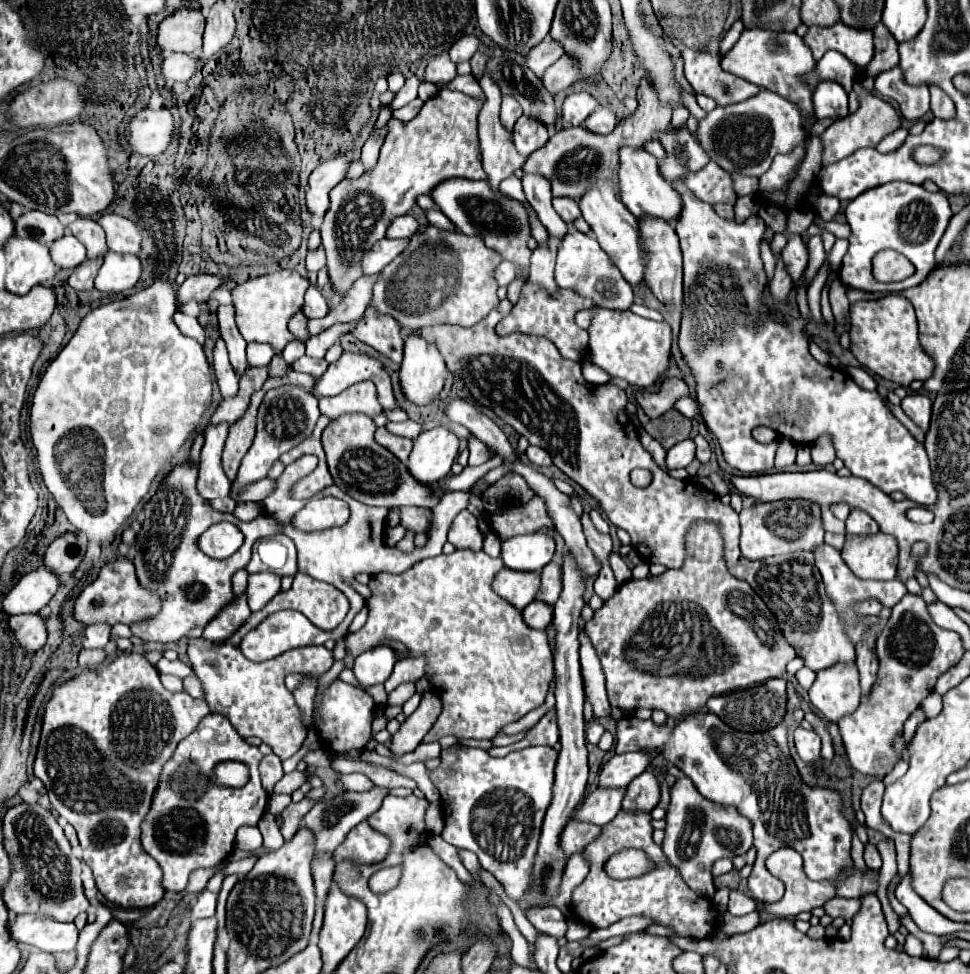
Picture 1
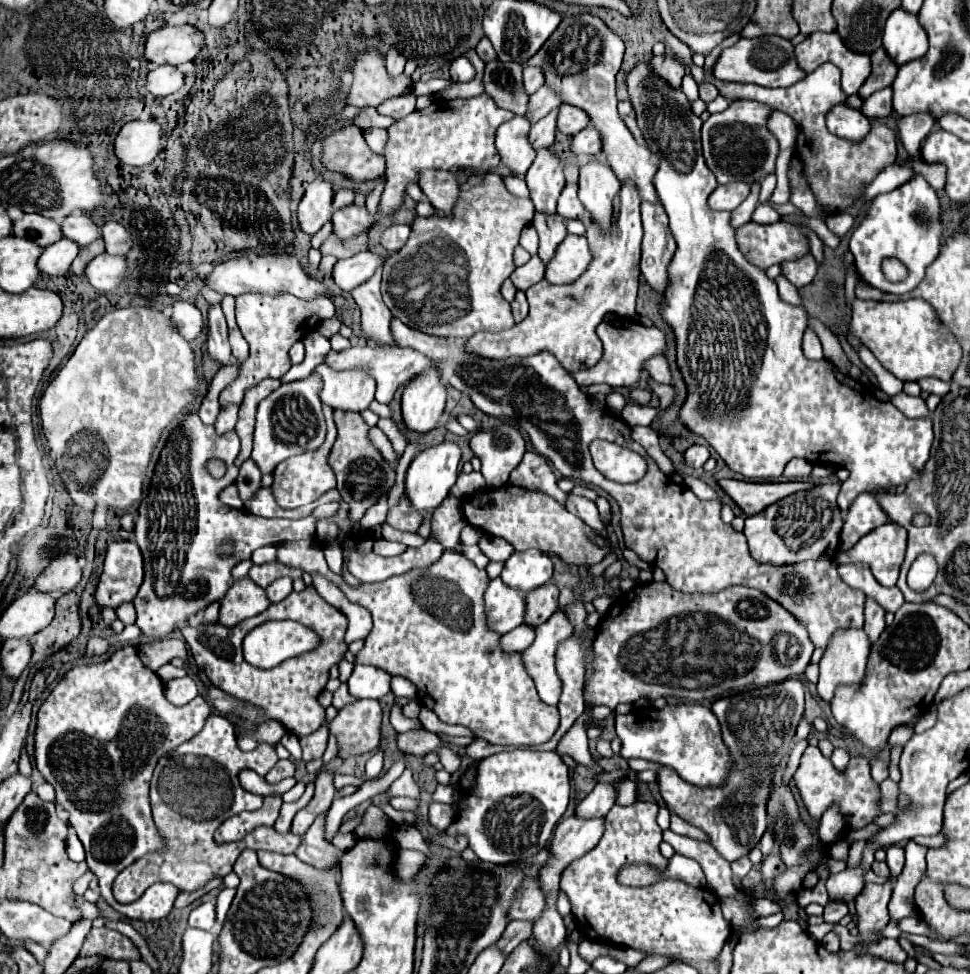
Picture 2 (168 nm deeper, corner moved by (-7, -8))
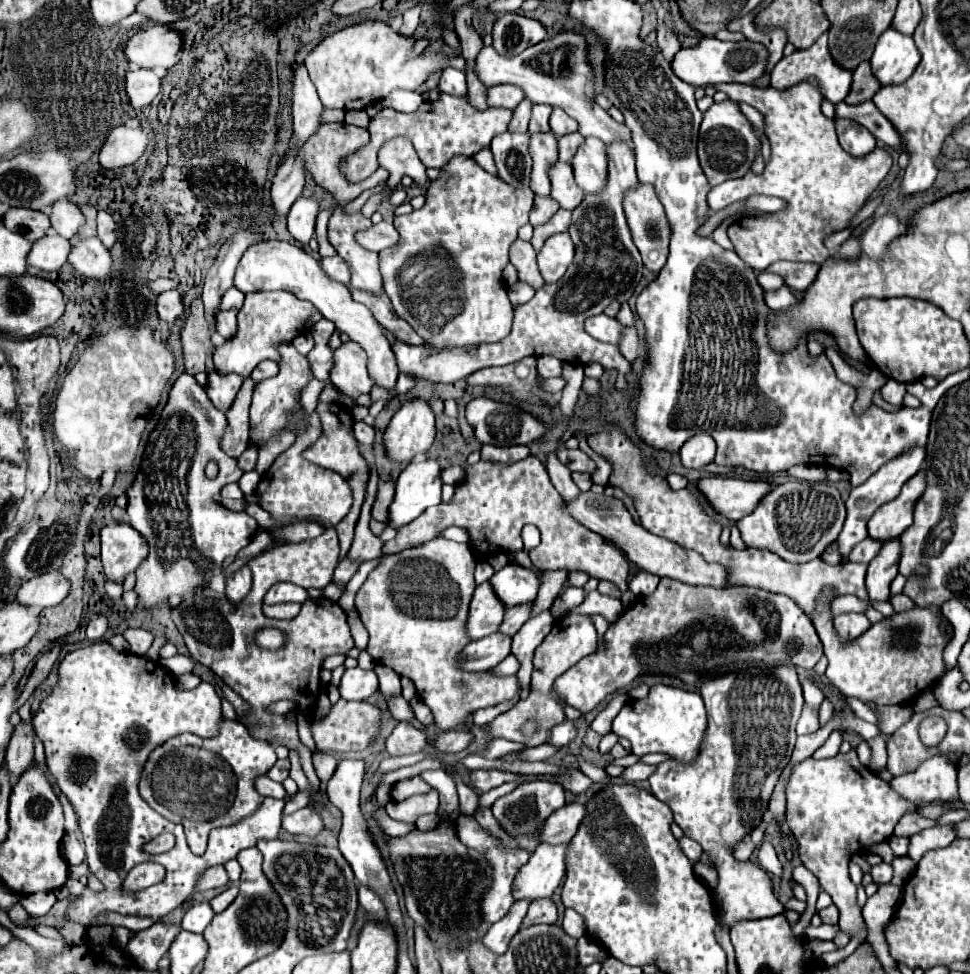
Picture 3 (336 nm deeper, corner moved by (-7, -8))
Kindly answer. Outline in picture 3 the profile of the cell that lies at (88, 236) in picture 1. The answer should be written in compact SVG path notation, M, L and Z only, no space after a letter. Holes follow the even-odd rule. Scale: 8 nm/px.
M57 200L51 204L49 220L51 220L51 228L57 234L71 240L77 236L79 226L83 224L83 214L79 214L77 204L73 204L69 200Z

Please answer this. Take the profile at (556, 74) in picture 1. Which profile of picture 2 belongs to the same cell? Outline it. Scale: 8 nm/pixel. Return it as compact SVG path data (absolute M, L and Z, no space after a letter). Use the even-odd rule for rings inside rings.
M545 84L543 88L539 88L539 92L531 96L531 108L527 112L527 118L529 122L537 122L539 118L547 116L551 110L557 110L561 104L563 100L555 94L555 90Z

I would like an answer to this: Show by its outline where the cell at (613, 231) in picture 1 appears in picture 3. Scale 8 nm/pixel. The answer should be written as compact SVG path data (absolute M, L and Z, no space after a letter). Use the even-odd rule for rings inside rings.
M585 138L571 160L575 180L585 192L599 192L607 182L605 144L599 138Z

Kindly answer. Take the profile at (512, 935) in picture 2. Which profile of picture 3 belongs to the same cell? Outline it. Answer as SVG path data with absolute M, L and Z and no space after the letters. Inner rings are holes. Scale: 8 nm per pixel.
M539 898L535 902L531 902L529 912L523 920L523 928L525 926L533 926L533 924L555 924L557 922L557 906L551 898Z

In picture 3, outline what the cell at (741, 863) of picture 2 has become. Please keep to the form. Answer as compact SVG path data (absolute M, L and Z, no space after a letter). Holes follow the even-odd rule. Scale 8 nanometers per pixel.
M745 836L743 840L739 840L737 842L737 846L735 846L735 858L737 860L749 860L751 858L751 854L753 854L753 850L755 850L755 844L751 842L751 838L749 836Z

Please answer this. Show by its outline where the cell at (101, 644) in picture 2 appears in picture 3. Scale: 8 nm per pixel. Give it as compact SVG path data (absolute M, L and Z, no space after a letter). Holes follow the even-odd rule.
M103 614L97 616L97 618L91 618L89 624L87 624L87 638L89 638L91 642L103 640L105 630L107 630L107 618L105 618Z

